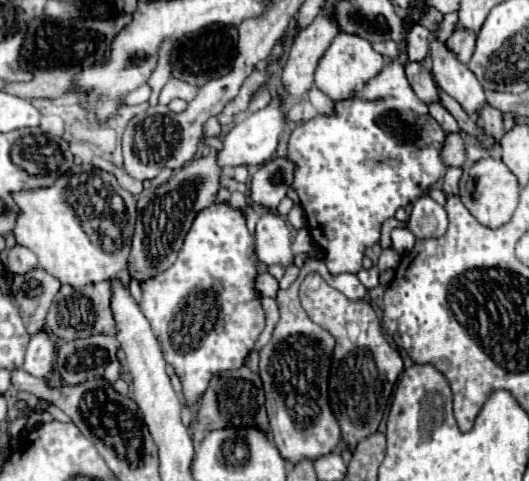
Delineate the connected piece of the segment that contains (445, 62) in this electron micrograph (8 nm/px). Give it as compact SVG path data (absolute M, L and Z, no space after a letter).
M431 39L429 51L431 51L431 71L437 85L447 95L457 99L467 111L467 115L477 115L481 105L485 103L485 93L473 71L469 71L469 67L461 63L457 55L453 55L453 51L449 51L445 41Z

